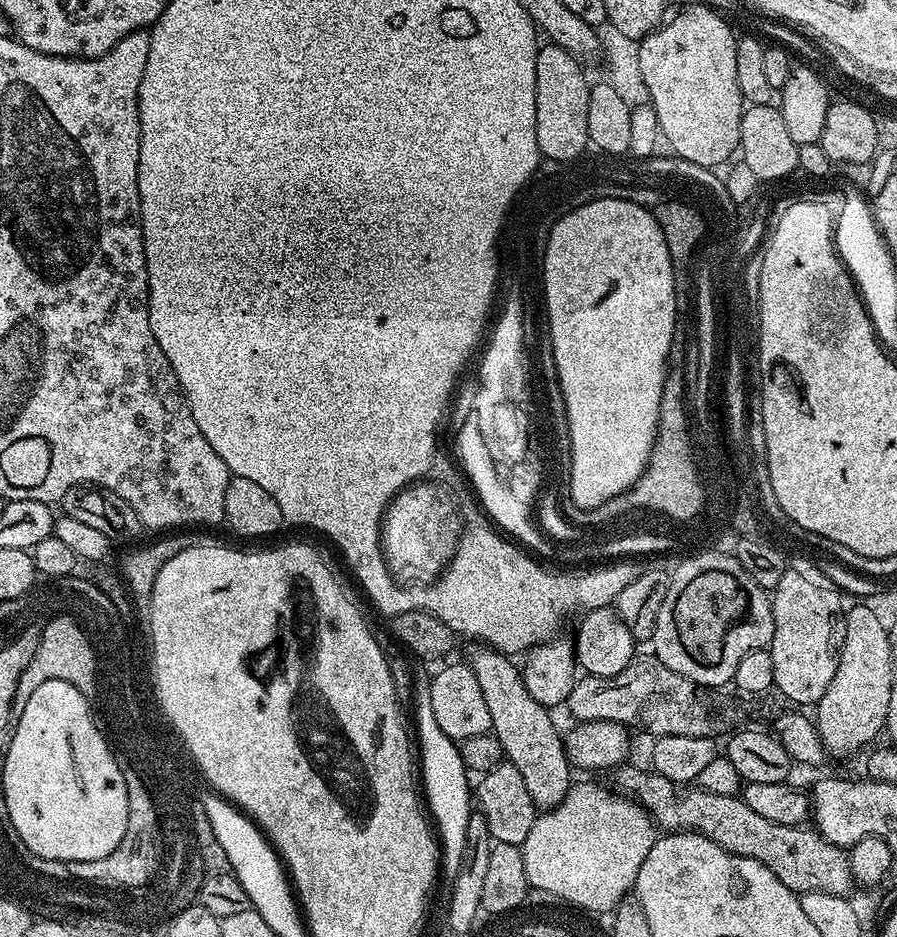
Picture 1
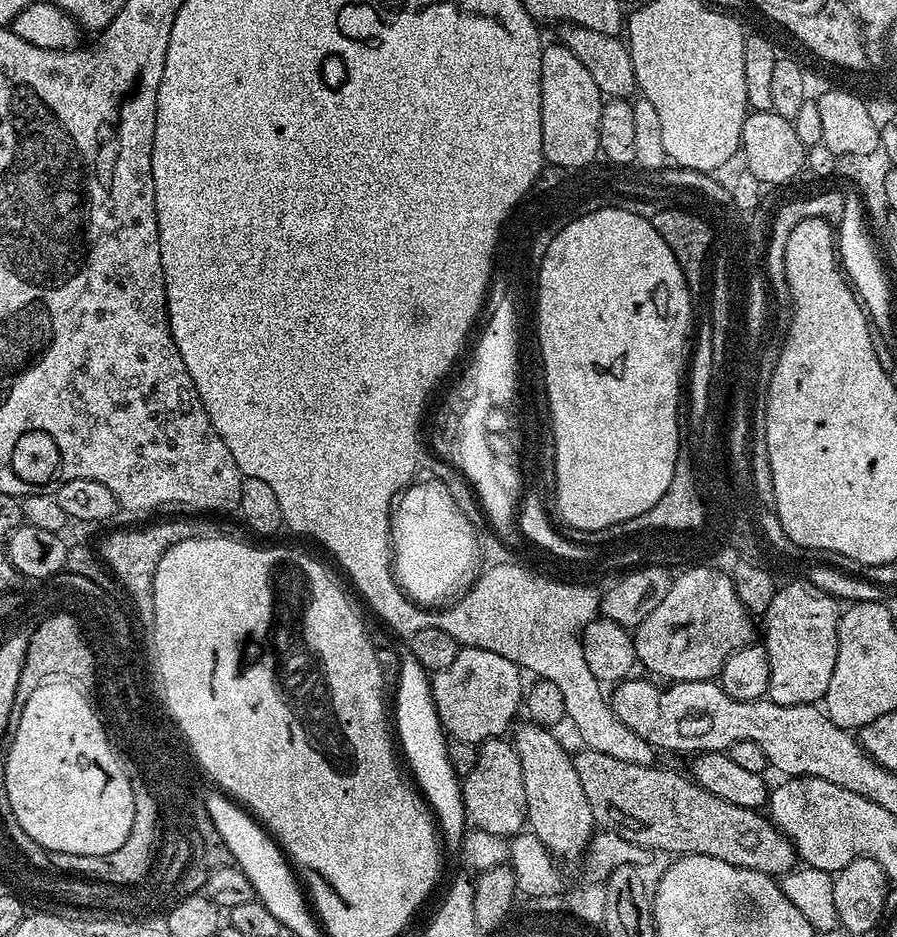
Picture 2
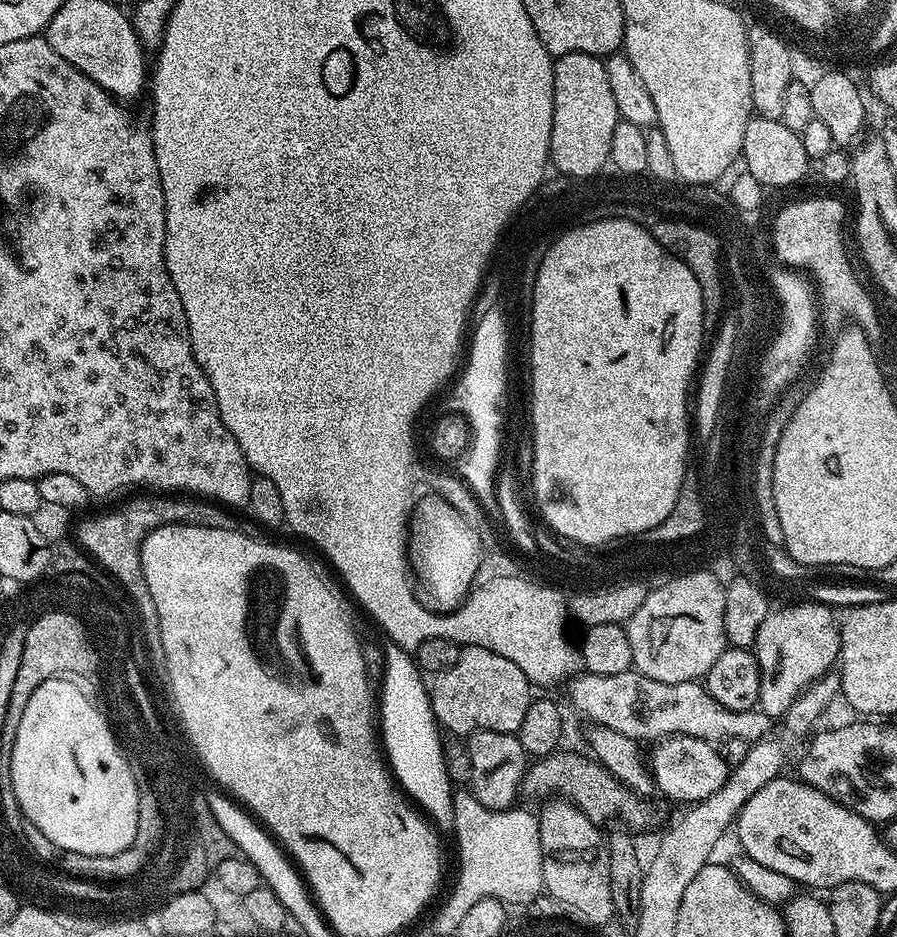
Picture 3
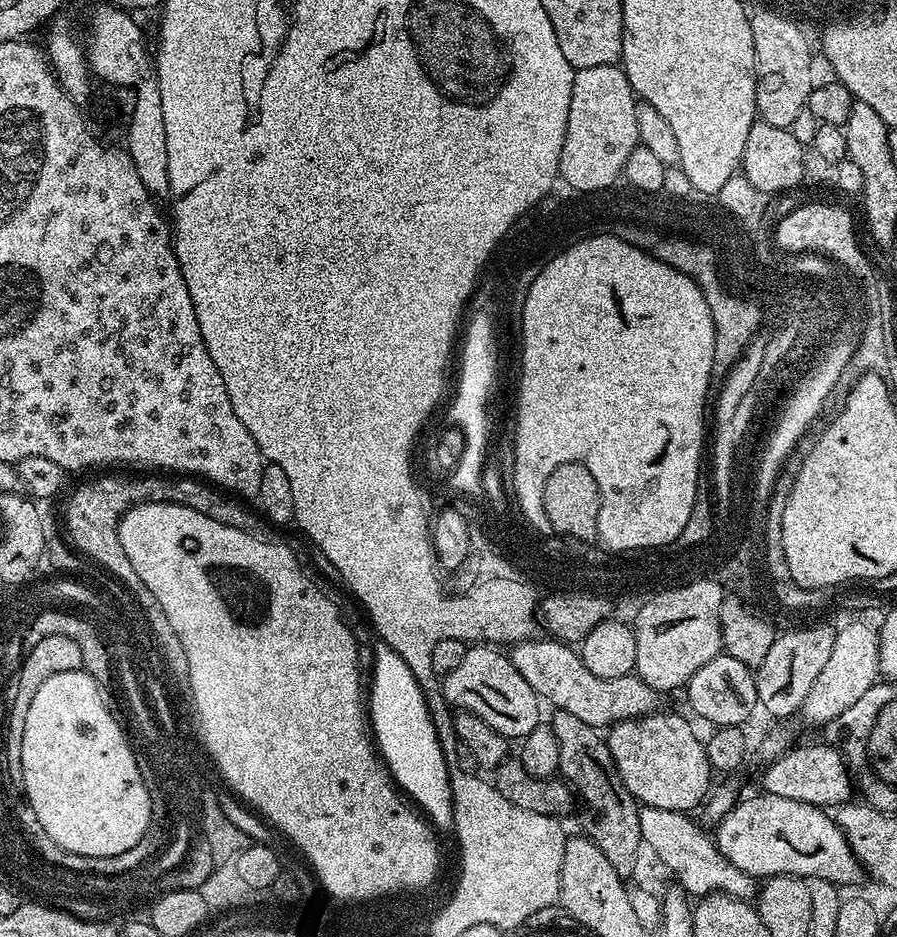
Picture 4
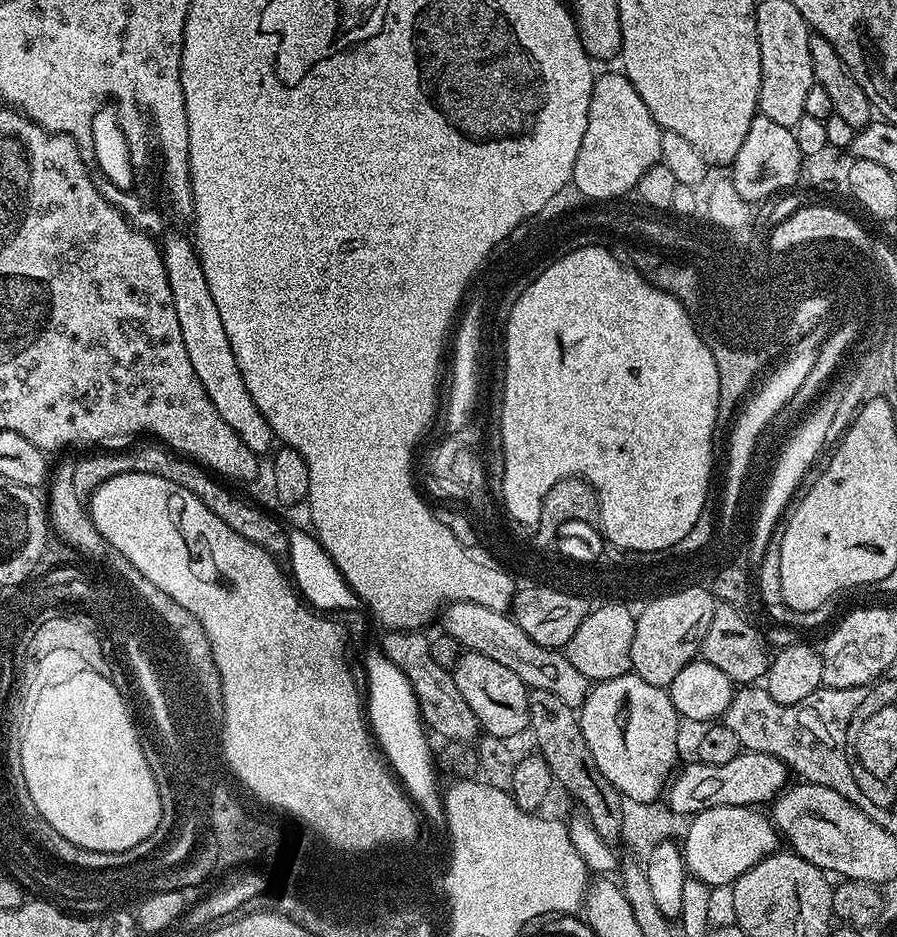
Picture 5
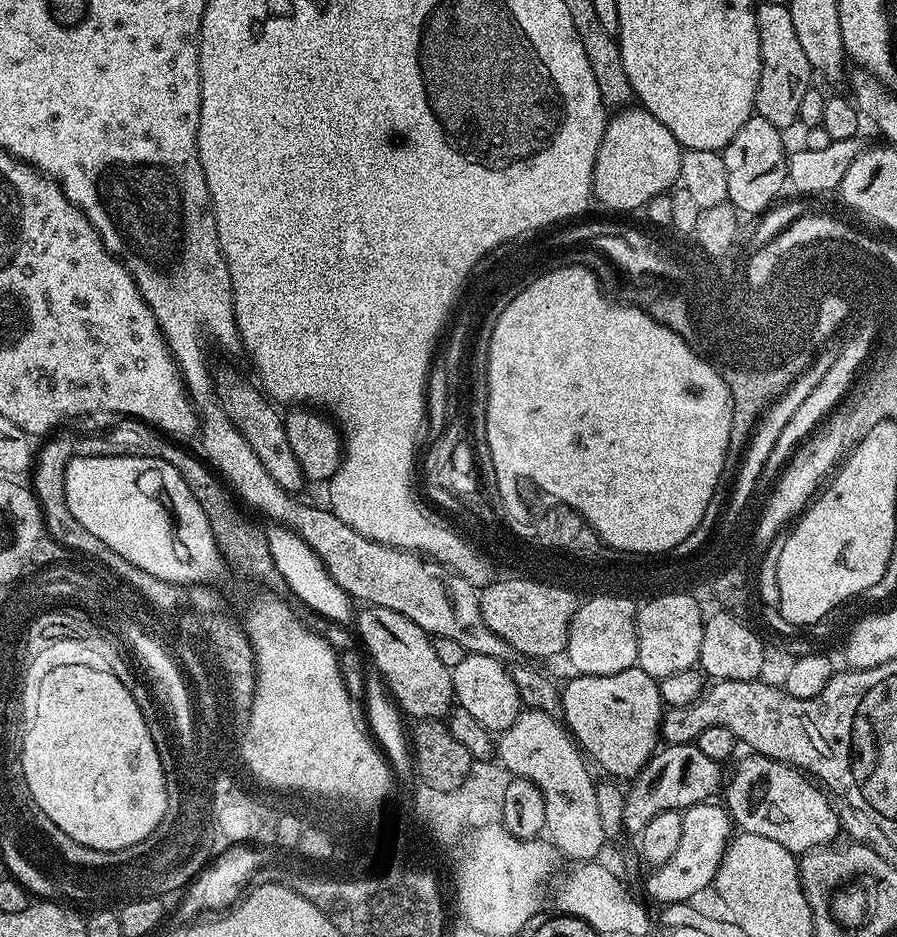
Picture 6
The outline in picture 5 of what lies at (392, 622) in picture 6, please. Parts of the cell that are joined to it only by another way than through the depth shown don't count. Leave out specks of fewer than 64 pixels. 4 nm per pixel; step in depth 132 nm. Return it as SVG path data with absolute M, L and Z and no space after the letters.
M388 630L383 633L378 644L379 651L383 652L402 674L406 674L406 682L414 690L414 698L418 702L420 719L424 721L425 729L429 733L441 736L444 742L456 741L471 745L481 735L482 729L474 710L462 698L458 690L458 682L454 682L451 671L443 669L434 662L430 654L429 637L420 630Z

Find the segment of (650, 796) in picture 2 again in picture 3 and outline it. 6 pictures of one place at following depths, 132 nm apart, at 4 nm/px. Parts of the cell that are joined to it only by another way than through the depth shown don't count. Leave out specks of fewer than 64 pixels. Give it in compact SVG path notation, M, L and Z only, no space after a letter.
M583 751L551 752L549 756L539 757L535 762L529 763L528 770L524 774L522 785L523 795L533 796L539 802L549 798L563 797L569 800L586 818L590 818L595 824L603 825L604 820L616 820L625 829L637 830L644 828L652 820L652 808L645 797L636 795L627 788L623 782L593 758Z

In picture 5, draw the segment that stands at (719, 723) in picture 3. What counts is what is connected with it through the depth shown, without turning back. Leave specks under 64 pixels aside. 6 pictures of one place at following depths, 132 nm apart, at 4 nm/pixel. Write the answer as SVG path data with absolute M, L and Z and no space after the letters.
M458 600L443 609L442 620L443 616L443 631L452 635L461 649L486 654L486 658L494 658L494 662L510 666L529 690L546 690L575 709L579 709L588 697L590 681L570 663L567 655L558 648L538 646L538 642L534 642L534 638L530 638L530 634L526 634L526 630L522 630L508 612L490 610L486 606L478 606L478 602Z

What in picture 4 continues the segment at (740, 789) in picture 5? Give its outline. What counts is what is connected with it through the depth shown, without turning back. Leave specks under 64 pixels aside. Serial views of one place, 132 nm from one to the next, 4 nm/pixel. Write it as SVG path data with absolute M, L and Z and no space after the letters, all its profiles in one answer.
M804 744L801 748L792 746L769 764L772 765L764 772L762 788L770 794L778 794L778 798L794 798L794 802L806 802L825 810L853 799L854 781L839 747L832 745L831 748L828 744Z

